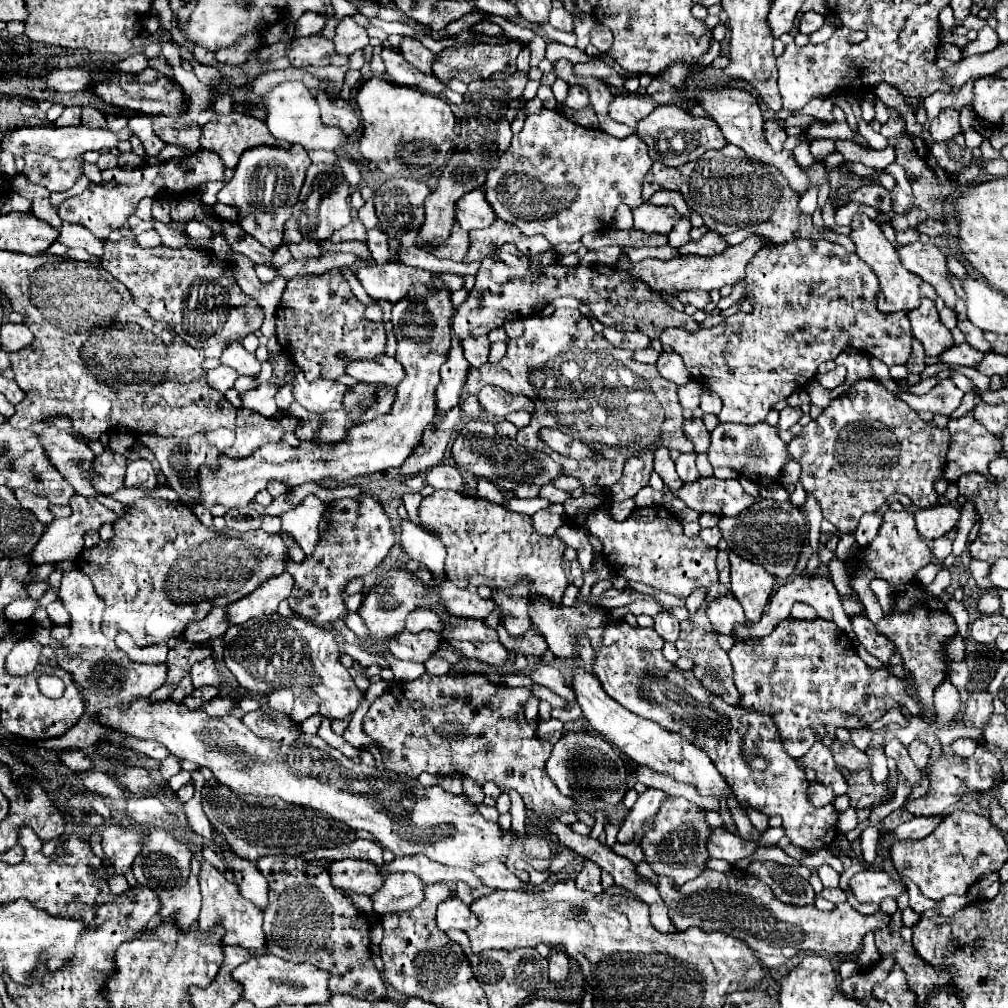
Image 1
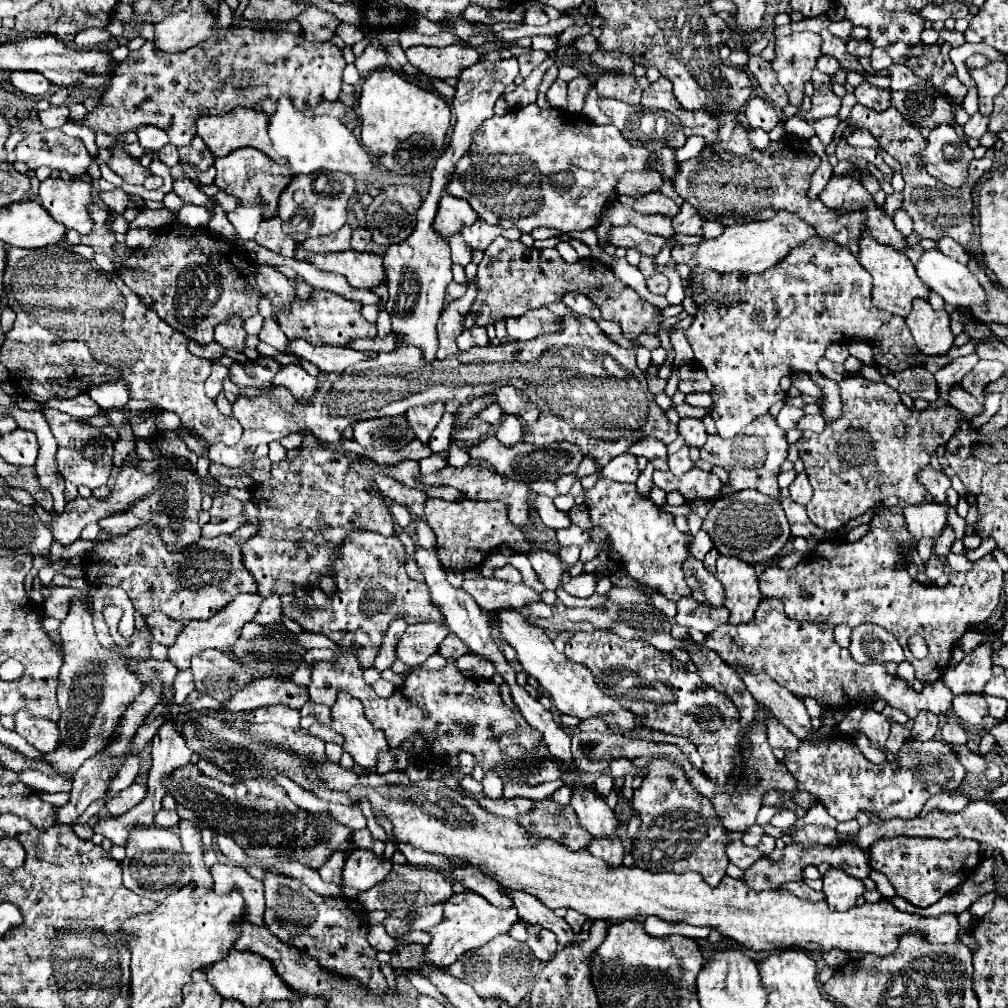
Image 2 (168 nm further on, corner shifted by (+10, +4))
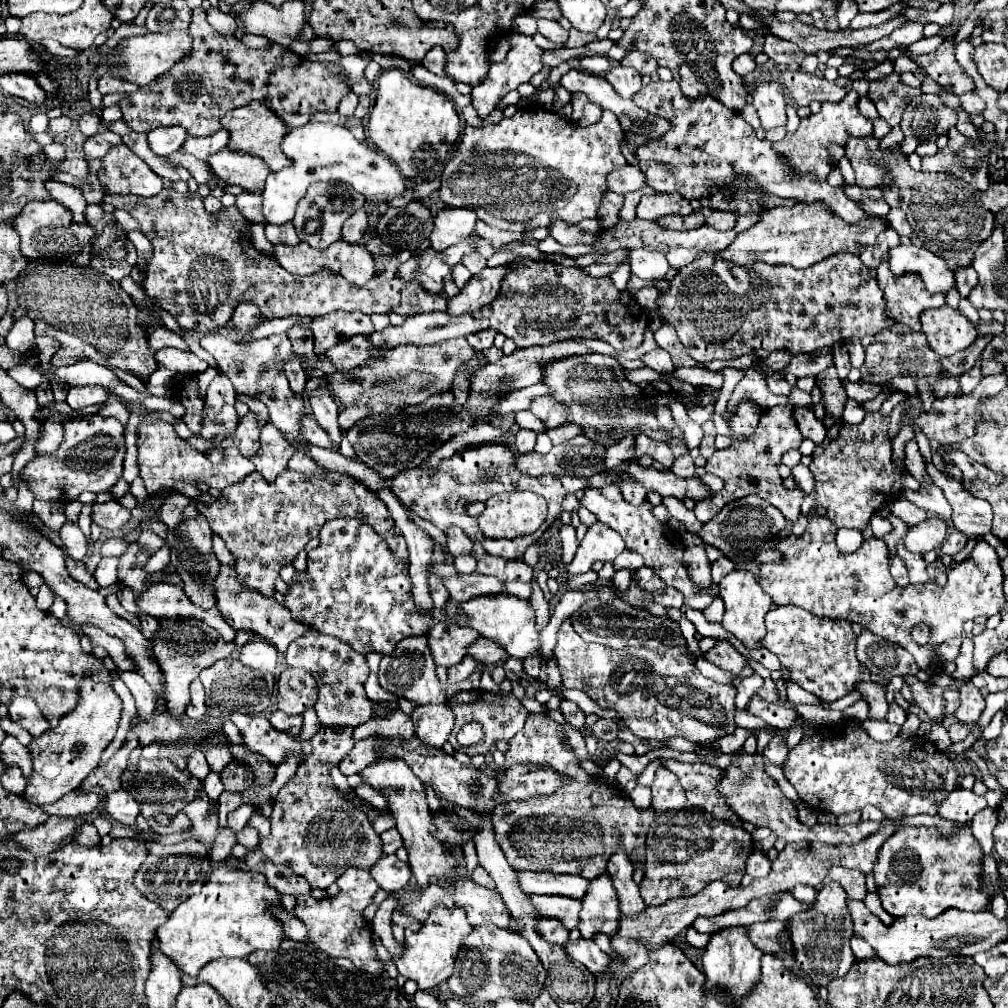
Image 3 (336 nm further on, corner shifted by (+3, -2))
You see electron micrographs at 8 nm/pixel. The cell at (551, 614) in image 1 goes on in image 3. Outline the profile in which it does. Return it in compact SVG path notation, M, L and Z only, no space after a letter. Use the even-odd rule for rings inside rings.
M481 573L443 577L443 583L445 583L447 591L451 593L451 599L457 603L473 599L477 595L503 593L503 583L499 583L499 579L491 579L491 577L481 575Z

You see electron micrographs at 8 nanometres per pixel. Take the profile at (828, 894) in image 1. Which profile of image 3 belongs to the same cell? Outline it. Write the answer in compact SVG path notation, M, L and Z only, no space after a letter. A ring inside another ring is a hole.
M777 893L777 895L769 895L769 897L761 897L761 899L753 899L747 907L743 909L735 909L735 911L725 911L717 917L699 917L693 923L693 929L697 933L715 933L719 929L725 927L735 927L735 925L751 925L757 921L787 921L791 915L807 911L811 905L799 903L795 901L789 893Z

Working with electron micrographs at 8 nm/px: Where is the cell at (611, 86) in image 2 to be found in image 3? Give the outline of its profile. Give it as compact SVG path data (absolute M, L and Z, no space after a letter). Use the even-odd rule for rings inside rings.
M613 65L613 67L607 71L605 79L607 79L607 81L613 85L613 89L615 89L621 97L625 97L625 99L633 99L633 95L643 87L643 85L641 85L641 75L639 75L635 69L623 67L623 65Z

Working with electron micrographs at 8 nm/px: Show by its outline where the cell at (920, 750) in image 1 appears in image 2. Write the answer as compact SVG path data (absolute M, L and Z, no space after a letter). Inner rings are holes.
M920 713L914 719L914 727L912 727L912 739L914 741L928 741L934 739L938 729L938 717L932 713Z

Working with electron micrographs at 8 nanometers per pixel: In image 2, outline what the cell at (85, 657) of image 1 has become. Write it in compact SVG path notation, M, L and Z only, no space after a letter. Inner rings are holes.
M76 597L70 601L70 611L60 623L60 647L62 647L62 669L58 677L58 703L62 709L58 727L62 743L54 753L44 753L40 761L52 765L58 773L76 771L86 759L94 757L110 741L122 711L142 693L144 685L128 669L128 659L114 651L104 649L98 643L92 615L88 611L90 597Z

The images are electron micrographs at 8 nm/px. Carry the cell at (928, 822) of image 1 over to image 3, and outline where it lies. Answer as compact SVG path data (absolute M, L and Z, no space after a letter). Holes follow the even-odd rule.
M957 787L955 791L951 791L949 799L941 803L939 807L939 815L949 817L951 821L959 821L959 823L967 823L973 819L973 815L981 809L987 807L985 797L975 795L973 791L965 791L961 787Z

